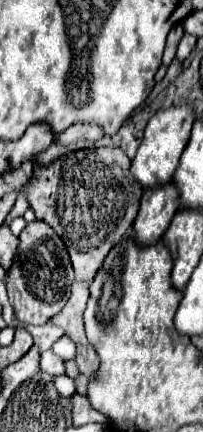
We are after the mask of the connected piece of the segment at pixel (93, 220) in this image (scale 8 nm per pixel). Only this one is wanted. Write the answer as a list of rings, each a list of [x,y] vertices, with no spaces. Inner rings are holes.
[[[120,148],[76,150],[56,158],[50,166],[40,166],[36,158],[30,158],[30,162],[34,164],[34,176],[22,186],[22,192],[26,192],[28,206],[34,210],[36,220],[52,226],[64,240],[76,272],[72,296],[60,316],[54,316],[52,322],[62,326],[66,336],[72,338],[76,344],[76,364],[86,378],[92,378],[98,372],[100,362],[94,348],[86,340],[82,324],[90,280],[94,280],[110,248],[132,230],[144,188],[138,186],[134,176],[130,176],[130,158]]]

